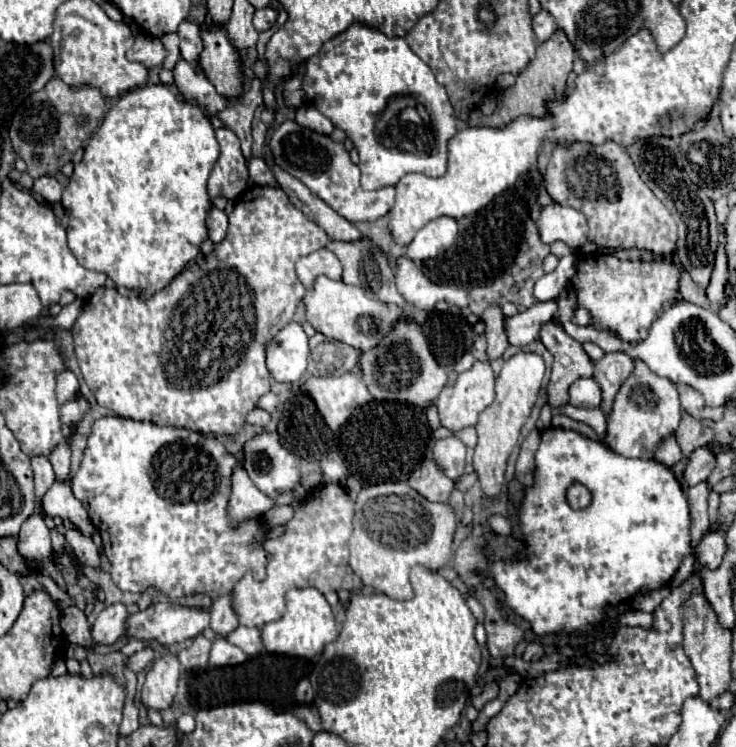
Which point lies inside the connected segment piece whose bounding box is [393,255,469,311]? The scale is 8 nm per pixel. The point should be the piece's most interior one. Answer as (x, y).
(415, 286)

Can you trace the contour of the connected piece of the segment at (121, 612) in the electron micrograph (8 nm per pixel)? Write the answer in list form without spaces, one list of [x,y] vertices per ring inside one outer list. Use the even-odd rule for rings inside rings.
[[[113,603],[105,607],[93,627],[91,627],[91,637],[97,645],[113,645],[125,635],[125,617],[127,617],[127,607],[123,603]]]

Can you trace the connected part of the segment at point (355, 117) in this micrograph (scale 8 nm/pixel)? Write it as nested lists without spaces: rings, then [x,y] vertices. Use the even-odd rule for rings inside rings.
[[[353,23],[343,33],[329,39],[321,51],[307,61],[303,87],[309,103],[325,113],[325,117],[353,141],[359,153],[361,185],[365,189],[397,185],[407,173],[425,173],[429,177],[445,175],[447,141],[457,133],[457,119],[445,87],[437,83],[431,67],[411,51],[403,37],[385,37],[375,27]]]

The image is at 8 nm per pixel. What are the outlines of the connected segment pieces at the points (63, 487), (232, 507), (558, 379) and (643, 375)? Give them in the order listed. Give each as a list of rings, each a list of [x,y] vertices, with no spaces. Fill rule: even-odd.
[[[53,483],[53,487],[43,495],[43,501],[39,505],[41,517],[60,517],[62,520],[69,519],[79,530],[92,537],[95,527],[89,521],[89,515],[85,513],[83,505],[73,497],[71,483]]]
[[[239,465],[233,473],[233,493],[229,499],[229,517],[233,521],[245,521],[257,515],[263,515],[275,505],[275,501],[263,495],[245,473],[243,465]]]
[[[549,321],[541,329],[541,343],[553,355],[553,371],[547,391],[547,401],[559,409],[569,401],[569,385],[581,377],[593,375],[593,361],[583,351],[581,343],[571,339],[559,325]]]
[[[637,359],[633,373],[623,381],[613,403],[613,411],[607,417],[605,441],[619,455],[635,459],[653,459],[657,441],[661,441],[661,437],[675,433],[679,419],[681,419],[681,407],[675,383],[657,377],[641,359]],[[617,429],[621,429],[621,443],[613,445],[613,435],[617,435]]]

